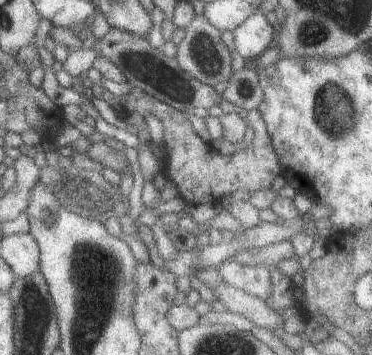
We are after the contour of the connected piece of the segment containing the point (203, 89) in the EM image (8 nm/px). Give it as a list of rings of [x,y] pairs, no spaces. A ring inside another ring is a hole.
[[[110,27],[105,34],[101,35],[101,38],[95,40],[91,50],[97,52],[97,57],[111,60],[131,87],[149,94],[155,100],[168,104],[175,110],[185,112],[197,107],[208,109],[220,102],[221,95],[217,94],[212,86],[201,84],[189,74],[185,74],[179,68],[175,57],[163,55],[161,49],[155,49],[149,45],[146,38]]]

